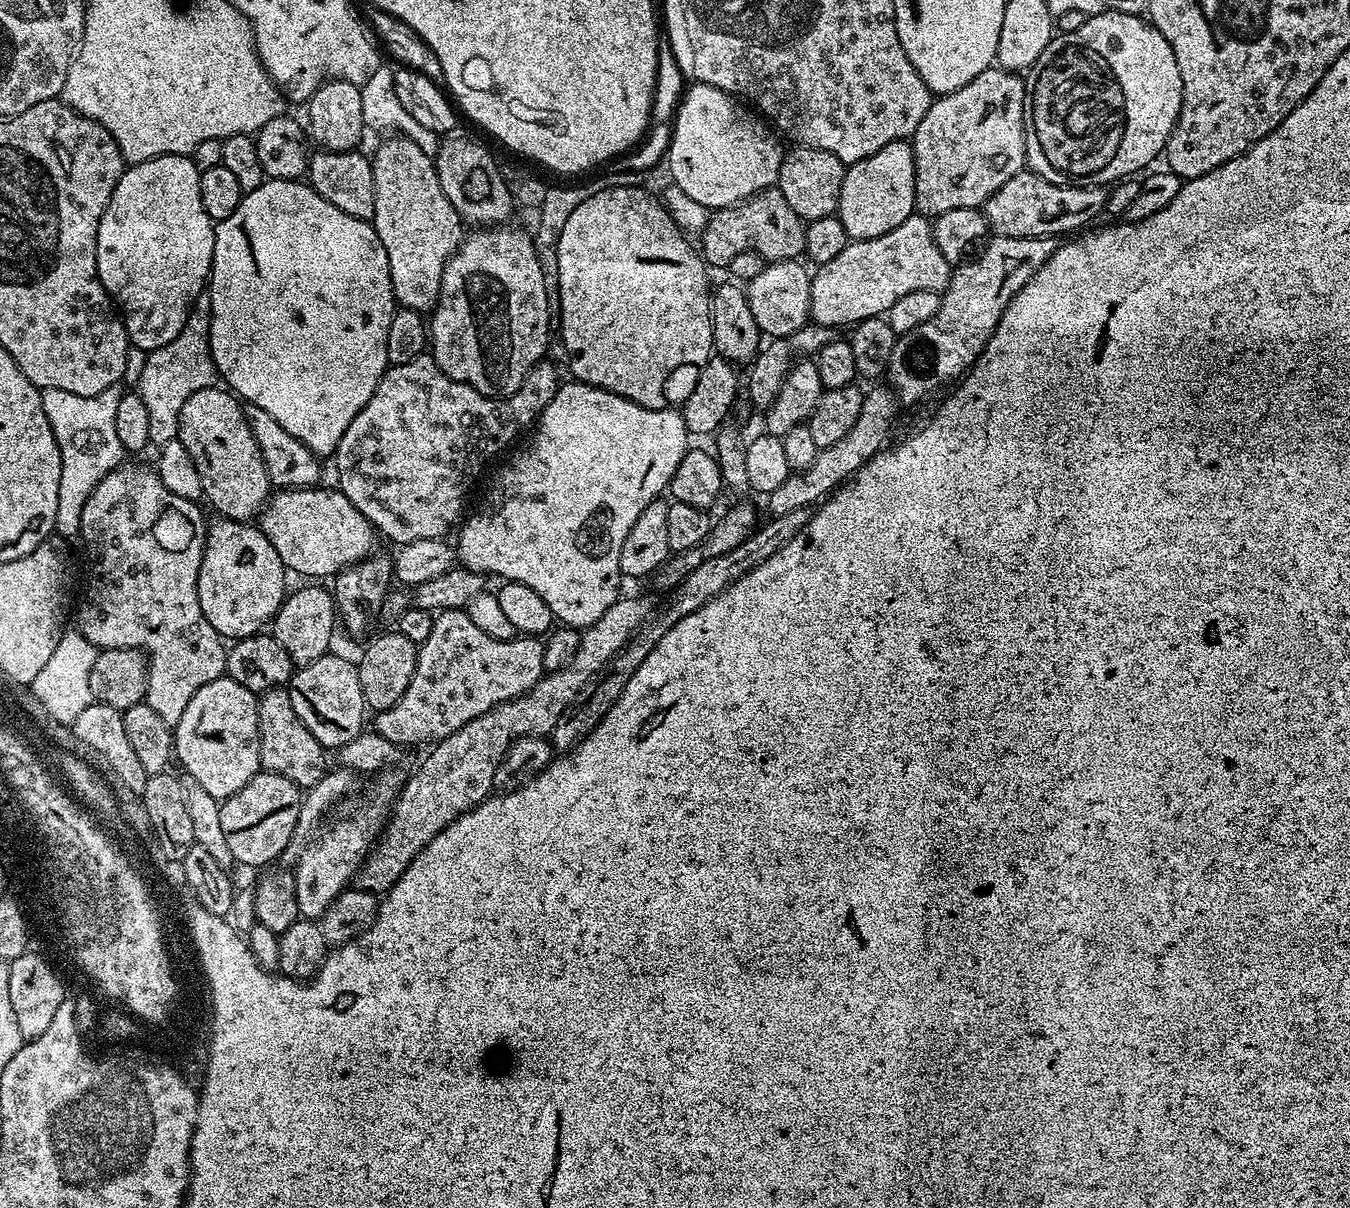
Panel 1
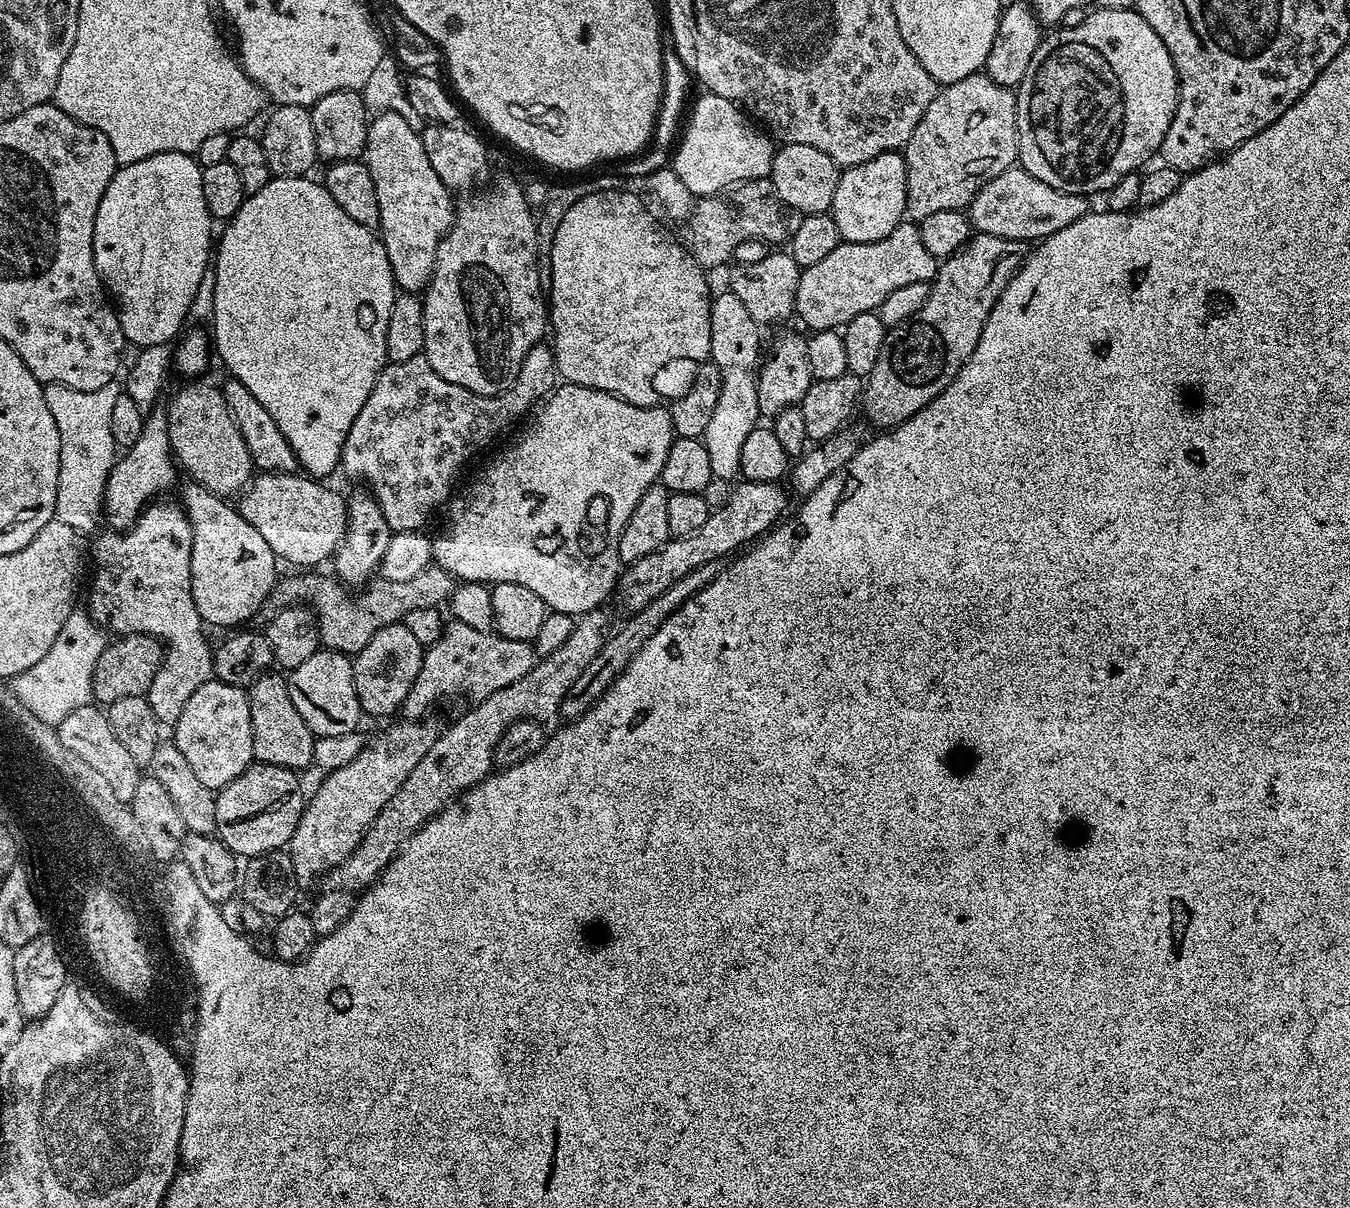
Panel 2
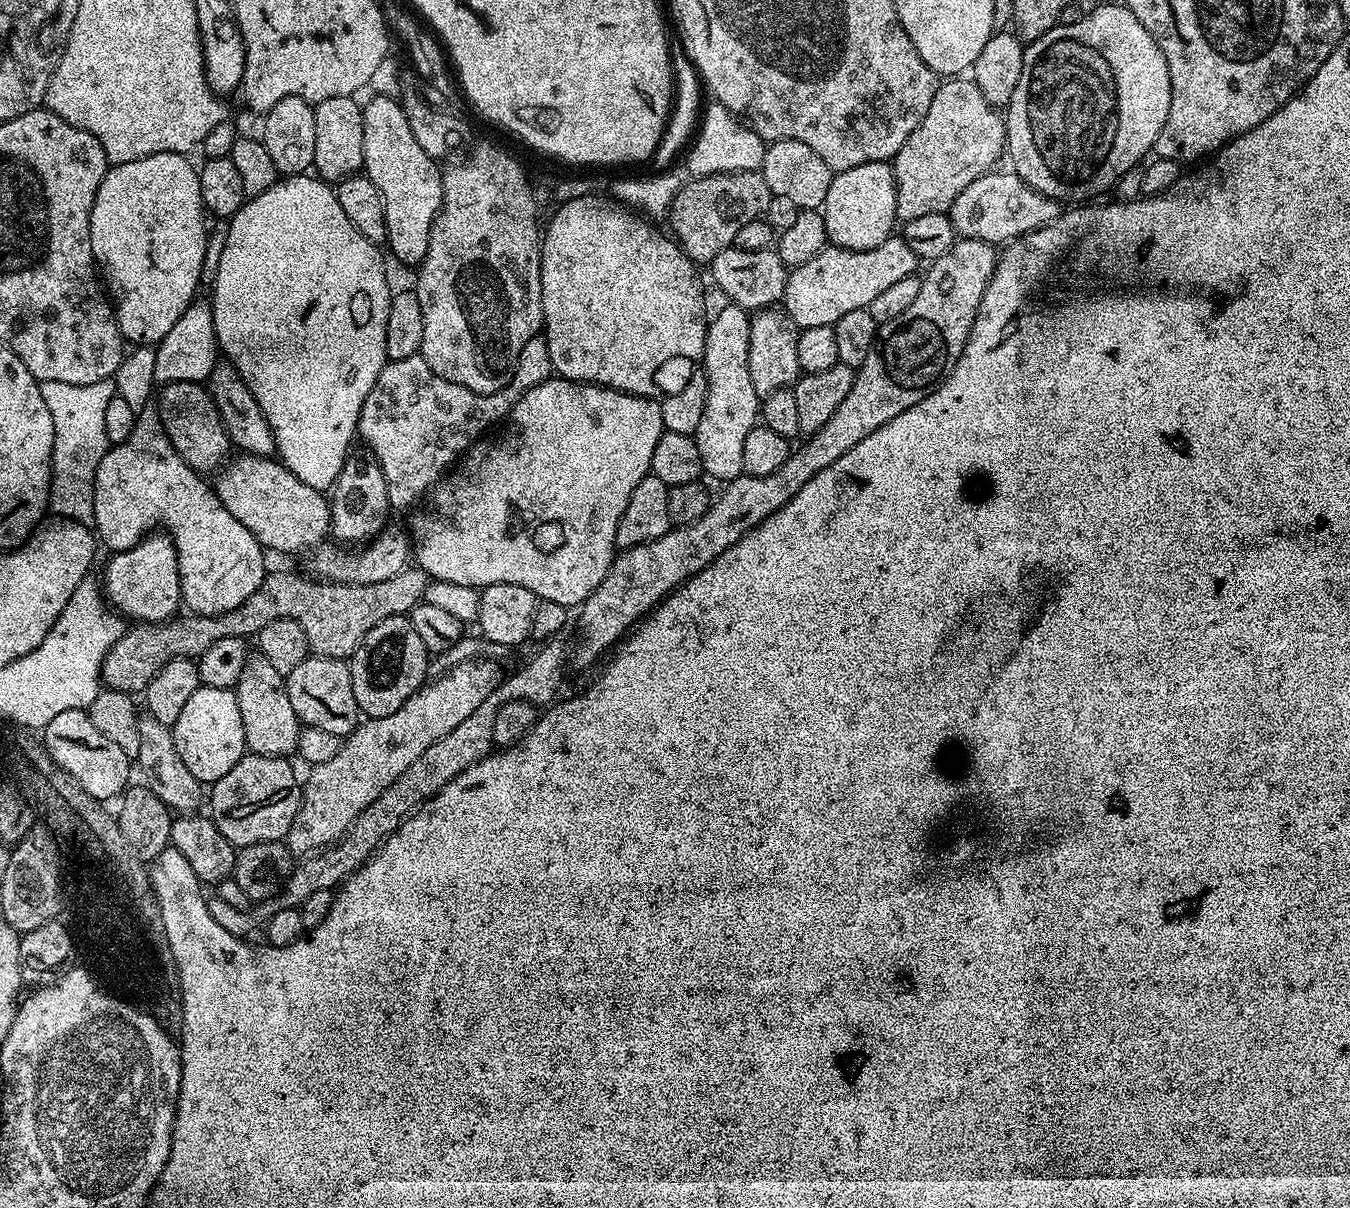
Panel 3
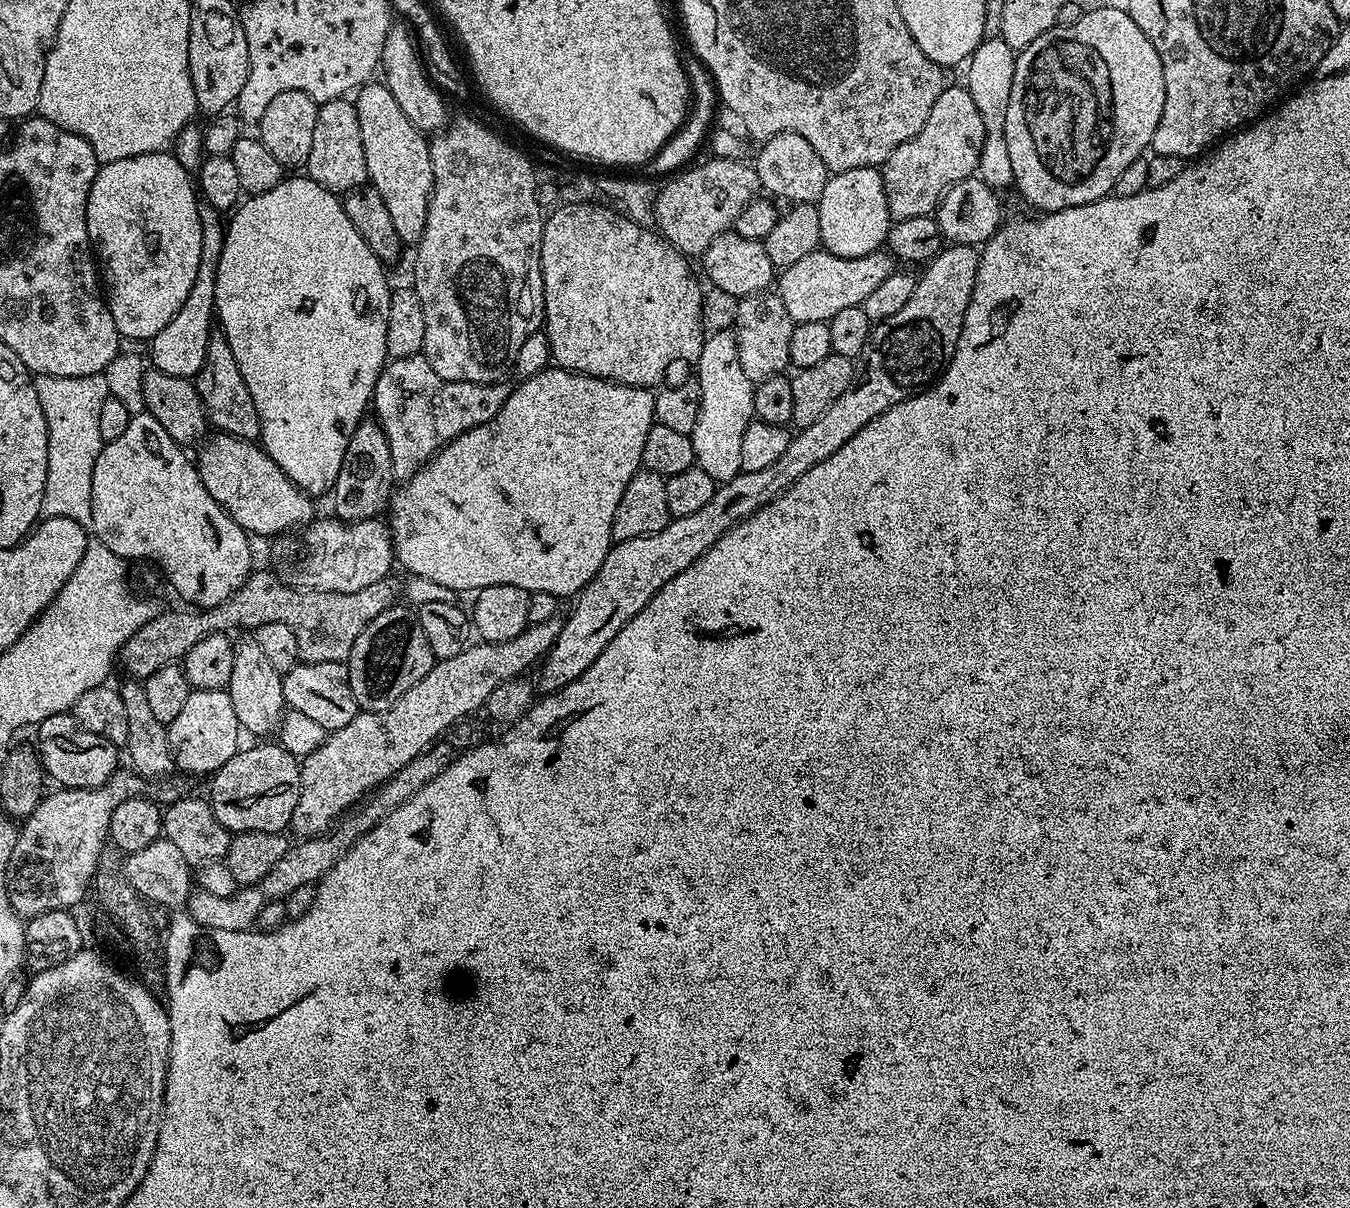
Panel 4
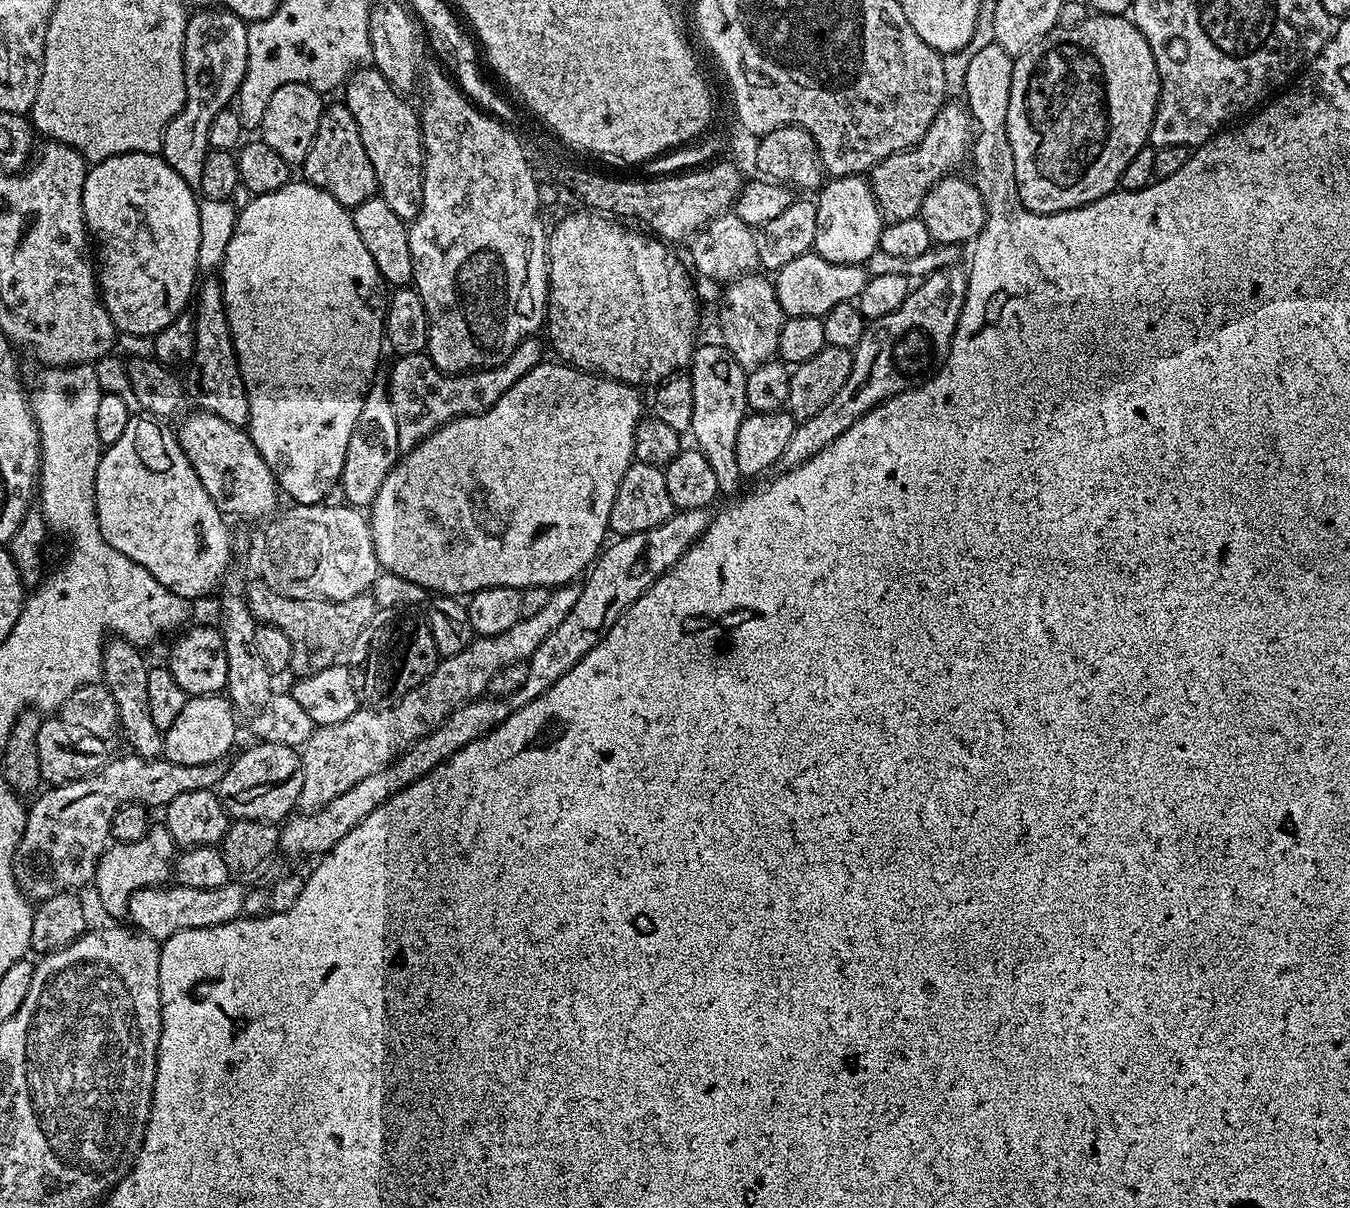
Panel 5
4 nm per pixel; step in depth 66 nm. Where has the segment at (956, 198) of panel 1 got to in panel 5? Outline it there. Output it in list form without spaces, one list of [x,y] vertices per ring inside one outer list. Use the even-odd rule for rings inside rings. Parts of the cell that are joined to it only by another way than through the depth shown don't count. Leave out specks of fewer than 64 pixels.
[[[948,102],[941,108],[940,113],[934,118],[934,122],[930,122],[930,130],[926,130],[926,134],[912,148],[907,148],[901,152],[890,154],[886,158],[882,158],[882,162],[875,164],[870,170],[870,183],[872,193],[877,204],[880,205],[880,219],[885,224],[893,224],[894,222],[906,222],[906,218],[914,218],[920,214],[920,206],[926,194],[931,188],[943,180],[945,176],[955,173],[960,163],[965,163],[966,157],[969,155],[970,149],[974,144],[974,125],[972,123],[972,115],[968,112],[967,107],[960,102]]]

